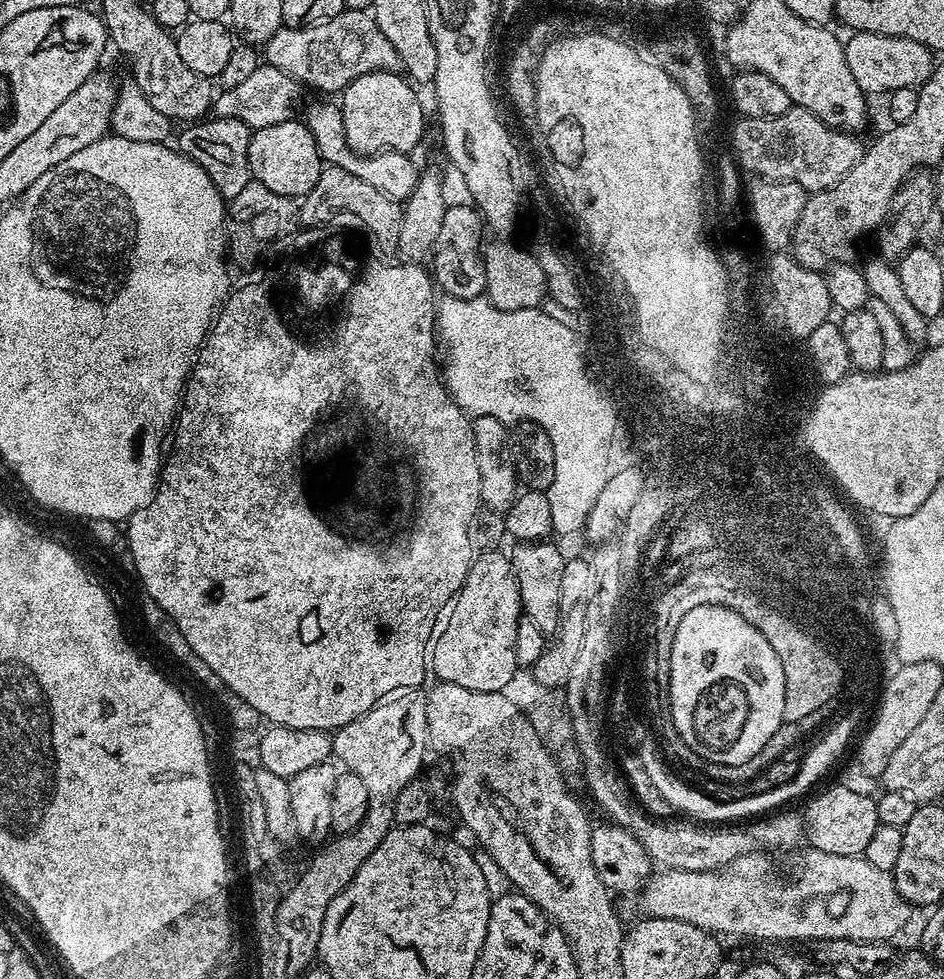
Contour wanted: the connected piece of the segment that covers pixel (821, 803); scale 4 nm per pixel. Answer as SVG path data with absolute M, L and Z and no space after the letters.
M836 784L825 792L820 792L803 809L803 839L809 845L826 854L842 854L843 856L863 856L870 837L880 825L876 801L864 792L855 792L844 784Z

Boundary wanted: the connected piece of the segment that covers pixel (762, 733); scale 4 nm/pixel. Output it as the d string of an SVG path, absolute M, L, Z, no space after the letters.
M699 604L694 606L694 610L690 610L690 614L686 614L682 618L682 622L678 622L678 630L670 638L670 647L667 651L670 654L667 703L670 707L672 706L670 717L681 736L682 742L686 742L686 746L692 747L698 755L710 763L738 766L739 763L749 761L750 758L753 758L759 751L777 739L776 731L779 730L780 724L785 723L784 695L786 694L786 678L782 674L782 662L778 662L778 654L774 654L774 646L770 646L770 642L766 642L766 638L762 638L759 630L746 618L742 618L740 613L735 612L733 608L725 608L722 604Z

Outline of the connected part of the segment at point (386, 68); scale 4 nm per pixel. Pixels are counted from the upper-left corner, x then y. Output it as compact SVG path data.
M349 8L338 14L338 18L330 18L330 22L309 24L306 28L282 27L274 34L274 38L262 45L262 56L270 66L282 70L287 76L295 77L307 87L309 84L310 87L317 88L320 94L343 93L345 86L354 82L354 78L362 78L362 74L401 71L398 50L394 50L394 46L390 46L390 42L387 41L386 34L378 30L378 22L371 11L363 8Z

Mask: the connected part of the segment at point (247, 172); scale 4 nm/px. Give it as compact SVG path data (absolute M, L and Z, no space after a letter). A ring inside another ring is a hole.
M204 118L199 122L189 123L175 137L175 147L184 156L189 156L195 164L202 166L214 182L218 194L225 202L238 198L238 194L252 180L252 171L248 165L248 151L252 141L253 129L246 126L239 118Z

